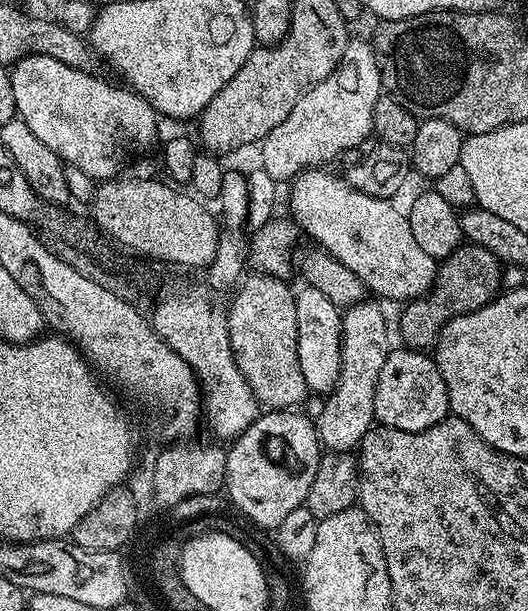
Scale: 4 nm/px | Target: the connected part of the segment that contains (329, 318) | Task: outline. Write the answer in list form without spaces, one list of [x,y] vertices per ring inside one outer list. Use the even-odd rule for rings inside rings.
[[[307,285],[295,292],[298,317],[298,365],[306,377],[309,392],[327,396],[338,385],[342,369],[342,311],[328,300],[319,289]]]

